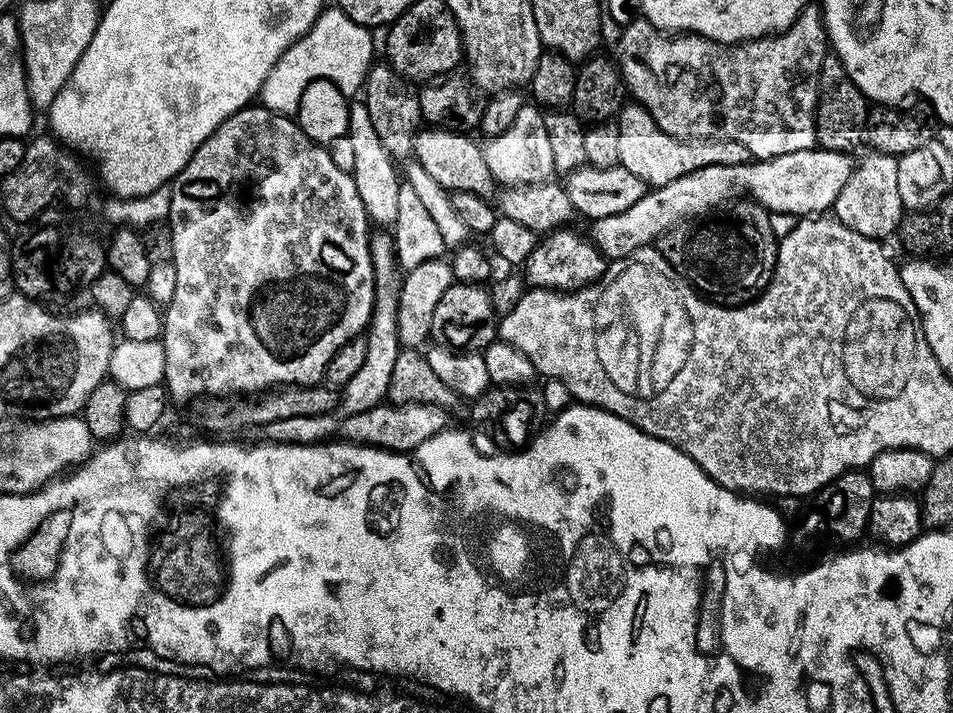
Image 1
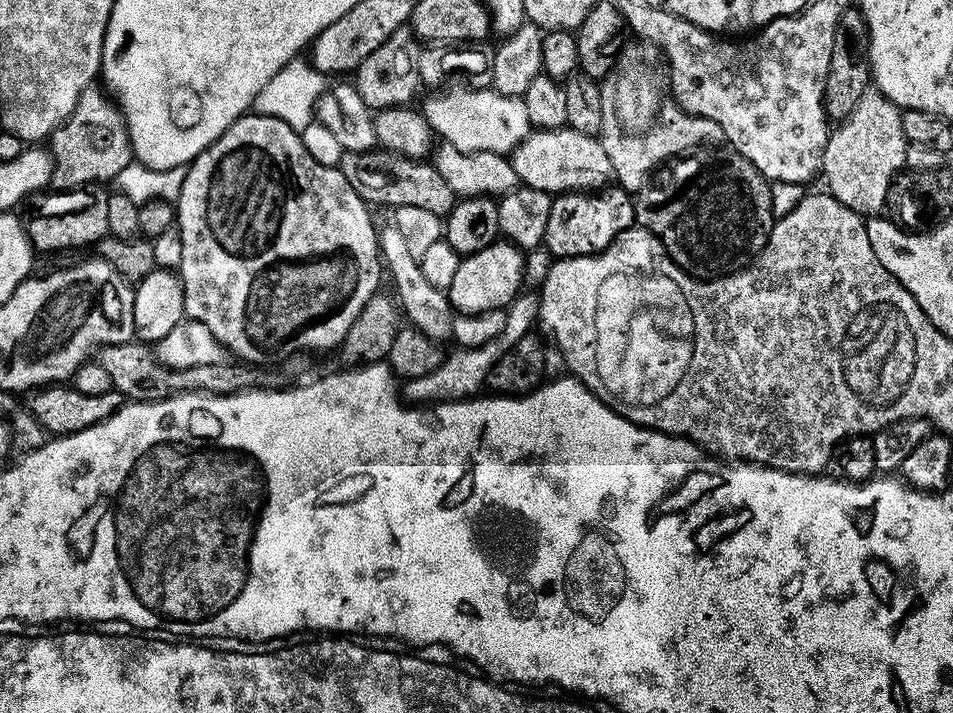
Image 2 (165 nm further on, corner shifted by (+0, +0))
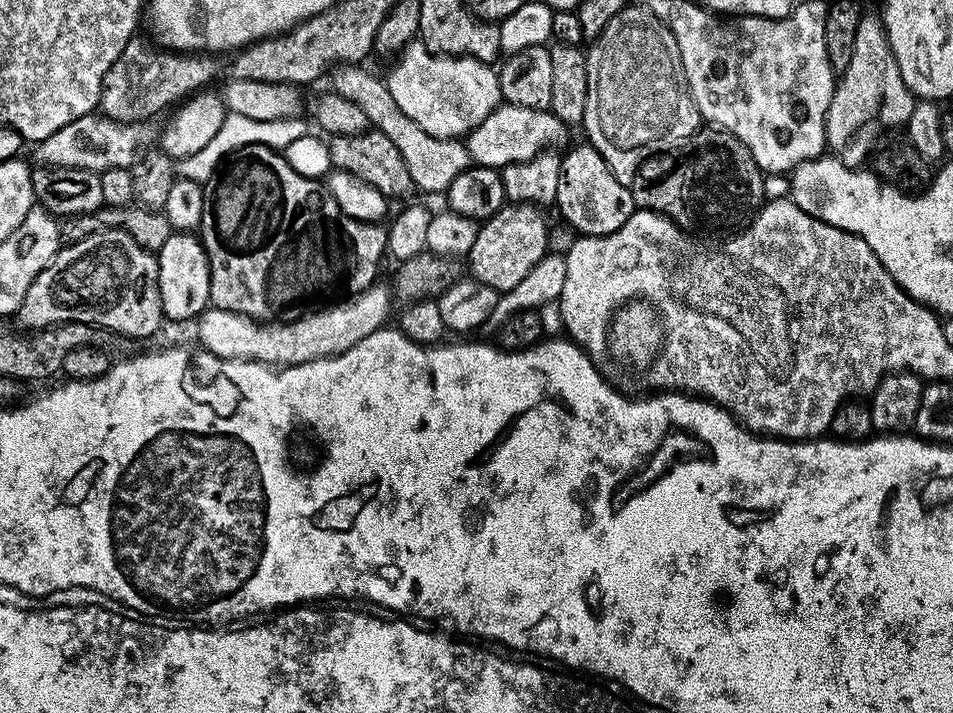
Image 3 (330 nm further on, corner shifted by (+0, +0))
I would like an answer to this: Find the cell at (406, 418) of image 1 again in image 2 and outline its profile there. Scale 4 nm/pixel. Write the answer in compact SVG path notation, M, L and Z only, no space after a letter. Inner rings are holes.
M521 291L520 295L508 305L506 311L508 314L506 326L502 326L500 335L477 348L457 347L456 352L449 351L445 355L438 370L434 370L430 374L415 376L413 380L404 380L402 384L403 399L409 405L424 406L429 402L466 400L475 397L487 385L488 375L494 362L498 362L498 358L502 358L502 354L506 354L506 350L510 350L510 346L514 346L514 342L518 342L518 338L527 336L533 331L534 323L540 315L539 295L535 291Z

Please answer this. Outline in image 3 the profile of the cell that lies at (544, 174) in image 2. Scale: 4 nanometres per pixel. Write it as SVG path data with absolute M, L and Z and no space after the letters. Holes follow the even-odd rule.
M501 103L465 139L470 159L475 164L502 169L506 165L526 162L539 152L560 146L564 140L566 125L550 110L531 110L522 106Z

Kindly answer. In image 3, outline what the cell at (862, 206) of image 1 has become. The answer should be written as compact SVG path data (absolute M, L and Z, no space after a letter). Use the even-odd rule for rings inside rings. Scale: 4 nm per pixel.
M861 15L858 34L854 34L850 66L839 73L836 89L830 98L830 110L826 110L824 139L827 151L844 164L863 165L887 128L907 125L917 102L917 97L902 82L898 62L884 32L883 19L879 15Z

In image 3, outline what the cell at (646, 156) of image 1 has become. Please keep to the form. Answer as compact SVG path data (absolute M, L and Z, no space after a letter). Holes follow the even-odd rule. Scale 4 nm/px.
M626 6L621 12L614 14L610 26L606 26L599 37L591 41L586 53L589 90L586 94L582 130L588 135L585 136L587 143L593 144L598 154L602 154L614 178L631 185L640 165L649 159L648 148L660 148L675 140L687 142L696 135L702 124L700 112L688 93L682 58L678 54L678 42L674 42L674 34L670 34L668 27L654 18L654 14L650 14L645 8Z

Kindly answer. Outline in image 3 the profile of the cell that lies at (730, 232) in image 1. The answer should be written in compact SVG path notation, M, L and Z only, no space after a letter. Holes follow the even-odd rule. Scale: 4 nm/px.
M708 126L697 131L696 135L681 148L684 149L677 156L670 157L661 166L660 173L653 180L651 163L645 162L640 165L630 185L637 209L658 212L667 220L673 220L678 227L689 234L700 234L696 232L735 234L747 228L766 203L764 194L766 176L754 162L747 146L737 136L732 136L715 126Z

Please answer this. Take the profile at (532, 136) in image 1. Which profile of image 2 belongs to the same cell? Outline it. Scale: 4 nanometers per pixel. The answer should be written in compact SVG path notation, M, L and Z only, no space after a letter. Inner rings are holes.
M459 86L452 88L449 92L436 92L428 101L422 105L424 117L428 119L428 125L432 127L433 133L443 142L454 146L462 152L490 151L503 154L511 154L525 138L527 138L532 123L526 118L526 102L518 96L503 96L491 87L469 88Z

